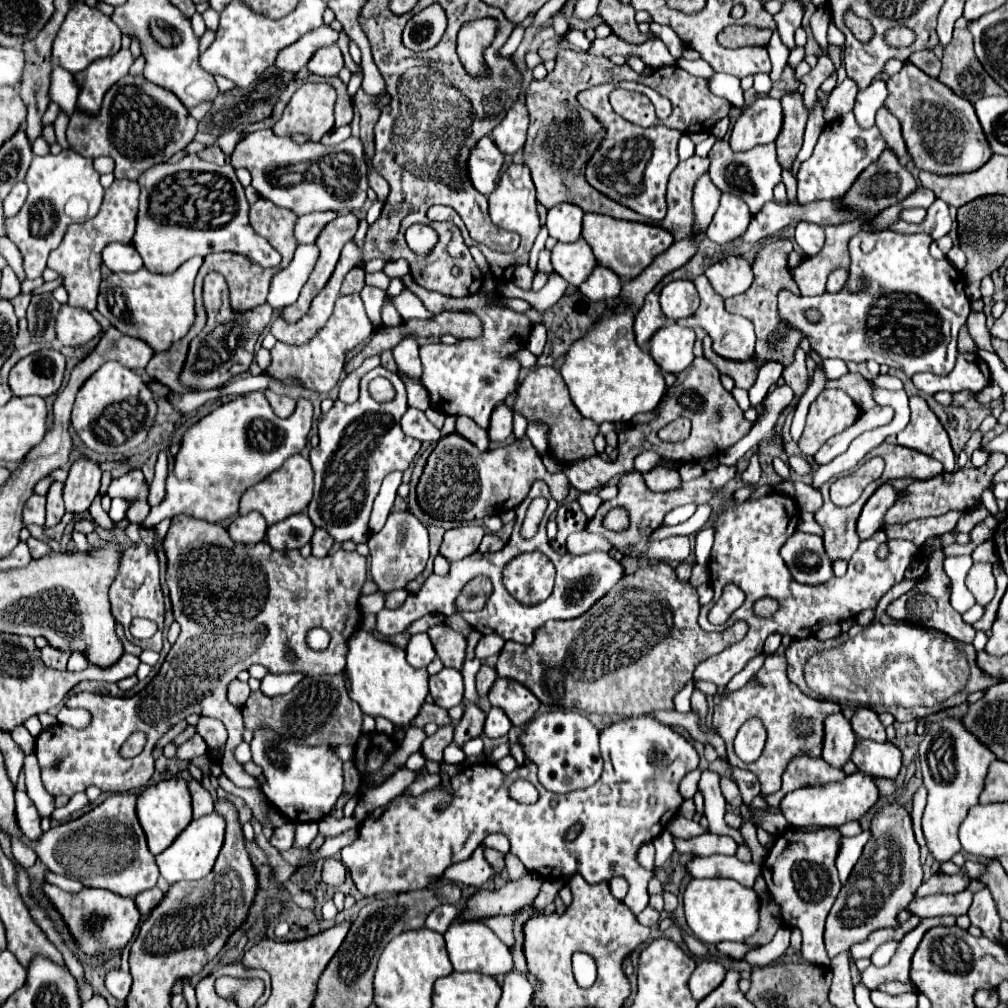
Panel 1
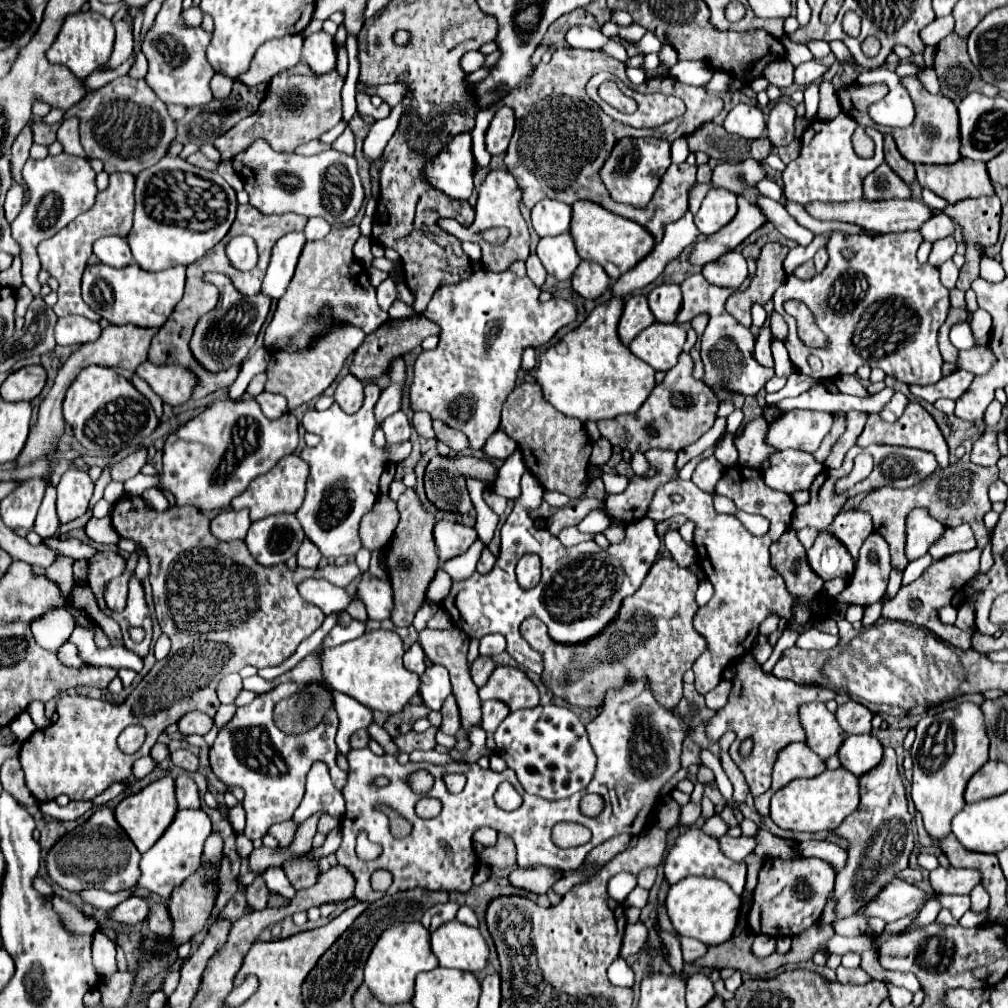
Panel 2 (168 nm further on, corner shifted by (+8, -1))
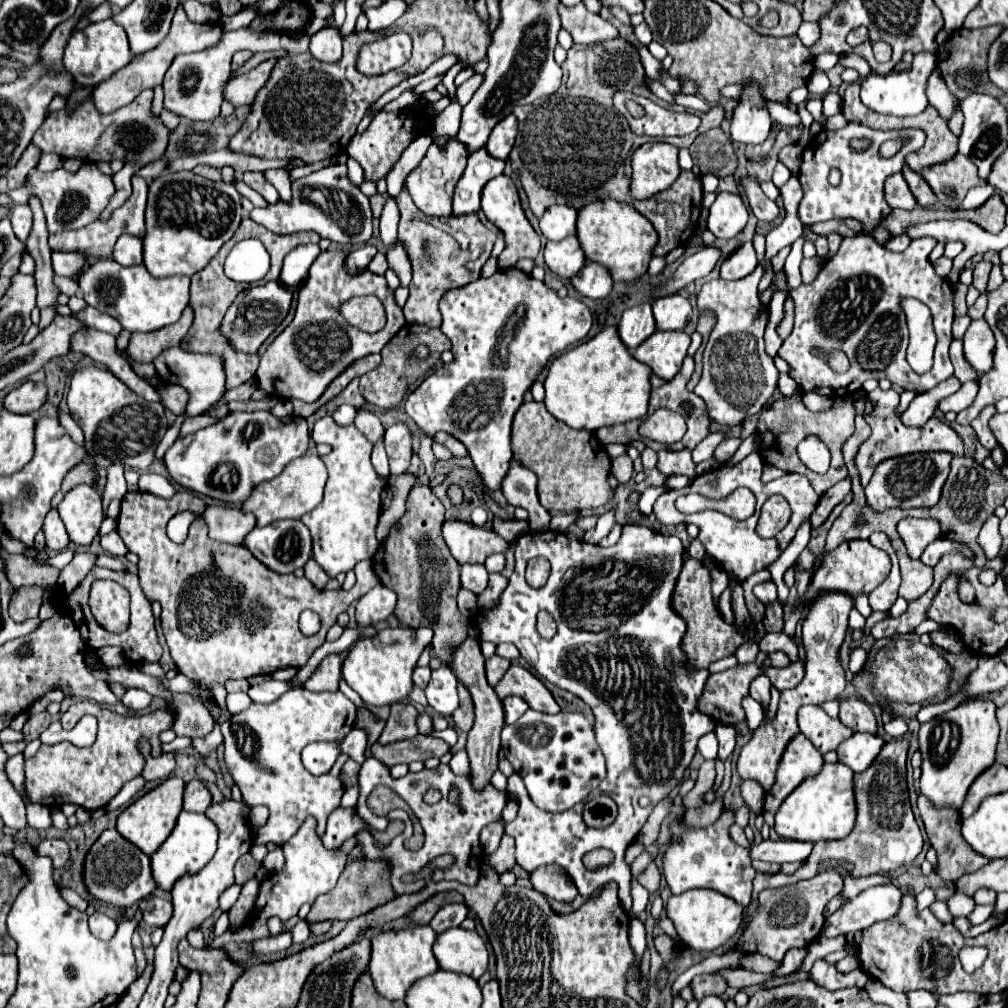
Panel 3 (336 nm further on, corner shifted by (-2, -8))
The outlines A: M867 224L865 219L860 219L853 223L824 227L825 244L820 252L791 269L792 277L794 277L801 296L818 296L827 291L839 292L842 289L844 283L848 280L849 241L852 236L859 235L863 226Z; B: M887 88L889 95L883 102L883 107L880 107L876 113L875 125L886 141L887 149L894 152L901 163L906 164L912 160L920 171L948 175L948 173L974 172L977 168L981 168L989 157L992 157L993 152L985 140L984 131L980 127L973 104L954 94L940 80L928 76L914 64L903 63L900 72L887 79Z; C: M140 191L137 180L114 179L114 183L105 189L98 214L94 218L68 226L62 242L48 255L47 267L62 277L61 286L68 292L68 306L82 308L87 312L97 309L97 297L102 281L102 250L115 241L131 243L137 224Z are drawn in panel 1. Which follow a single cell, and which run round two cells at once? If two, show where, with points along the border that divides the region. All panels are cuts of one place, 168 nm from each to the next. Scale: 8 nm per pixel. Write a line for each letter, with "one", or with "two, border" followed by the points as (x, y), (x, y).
A: two, border (846, 271), (841, 266), (835, 268), (826, 278), (825, 288), (827, 290)
B: two, border (882, 107), (885, 107), (899, 122), (903, 142), (911, 159)
C: one

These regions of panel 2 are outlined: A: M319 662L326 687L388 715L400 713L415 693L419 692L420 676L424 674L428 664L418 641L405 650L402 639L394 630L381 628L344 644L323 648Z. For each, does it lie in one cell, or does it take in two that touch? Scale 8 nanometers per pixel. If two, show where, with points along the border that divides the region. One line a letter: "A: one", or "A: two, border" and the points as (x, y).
A: two, border (405, 650), (402, 656), (402, 663), (409, 670), (420, 675)

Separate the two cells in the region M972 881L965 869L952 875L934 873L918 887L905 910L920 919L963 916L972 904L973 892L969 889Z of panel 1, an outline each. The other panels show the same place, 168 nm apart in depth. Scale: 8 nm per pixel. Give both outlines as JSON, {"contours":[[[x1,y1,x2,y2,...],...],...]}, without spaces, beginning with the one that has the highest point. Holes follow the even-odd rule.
{"contours":[[[965,869,952,875,937,872,932,874,926,882,923,882,923,884,918,887,915,896,924,897,933,894,956,894,969,889,969,885,972,881,972,877,970,878,969,872,965,871]],[[970,889,956,894,933,894,924,897,914,895,912,900,905,905,905,910,920,919,928,918,928,916,936,919,949,915,959,917,967,914,972,904,972,897,973,892]]]}

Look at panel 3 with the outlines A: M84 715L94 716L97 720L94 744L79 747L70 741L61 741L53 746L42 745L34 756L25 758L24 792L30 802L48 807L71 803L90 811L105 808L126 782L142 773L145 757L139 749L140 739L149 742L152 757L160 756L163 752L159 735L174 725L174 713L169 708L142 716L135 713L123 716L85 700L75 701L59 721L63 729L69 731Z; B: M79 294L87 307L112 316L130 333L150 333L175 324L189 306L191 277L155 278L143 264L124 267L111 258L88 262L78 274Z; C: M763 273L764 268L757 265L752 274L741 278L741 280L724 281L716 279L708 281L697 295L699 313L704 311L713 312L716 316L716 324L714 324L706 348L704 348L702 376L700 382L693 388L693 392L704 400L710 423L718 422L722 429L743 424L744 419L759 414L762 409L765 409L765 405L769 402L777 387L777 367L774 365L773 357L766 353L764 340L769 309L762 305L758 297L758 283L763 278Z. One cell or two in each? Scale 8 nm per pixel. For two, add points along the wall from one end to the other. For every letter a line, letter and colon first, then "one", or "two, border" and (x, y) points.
A: one
B: one
C: one

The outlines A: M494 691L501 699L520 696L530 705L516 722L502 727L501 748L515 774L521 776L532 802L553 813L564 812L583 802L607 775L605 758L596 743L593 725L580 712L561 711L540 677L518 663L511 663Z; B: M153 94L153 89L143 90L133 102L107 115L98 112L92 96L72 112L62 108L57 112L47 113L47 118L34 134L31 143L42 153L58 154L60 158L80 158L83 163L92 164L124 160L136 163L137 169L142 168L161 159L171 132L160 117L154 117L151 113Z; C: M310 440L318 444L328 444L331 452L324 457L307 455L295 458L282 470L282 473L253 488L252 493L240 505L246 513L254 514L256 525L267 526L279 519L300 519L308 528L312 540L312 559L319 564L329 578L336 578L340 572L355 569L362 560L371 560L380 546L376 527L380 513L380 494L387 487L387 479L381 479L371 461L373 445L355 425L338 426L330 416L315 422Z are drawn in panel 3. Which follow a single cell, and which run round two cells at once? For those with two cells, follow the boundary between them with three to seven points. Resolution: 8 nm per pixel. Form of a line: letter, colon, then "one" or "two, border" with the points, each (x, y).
A: two, border (530, 709), (553, 714), (561, 711)
B: one
C: two, border (322, 457), (327, 475), (321, 501), (298, 518)

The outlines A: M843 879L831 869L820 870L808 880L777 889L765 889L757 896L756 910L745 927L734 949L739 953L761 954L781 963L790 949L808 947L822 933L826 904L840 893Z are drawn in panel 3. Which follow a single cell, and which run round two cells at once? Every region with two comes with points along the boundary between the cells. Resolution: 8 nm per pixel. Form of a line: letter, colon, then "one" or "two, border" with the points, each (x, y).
A: one

